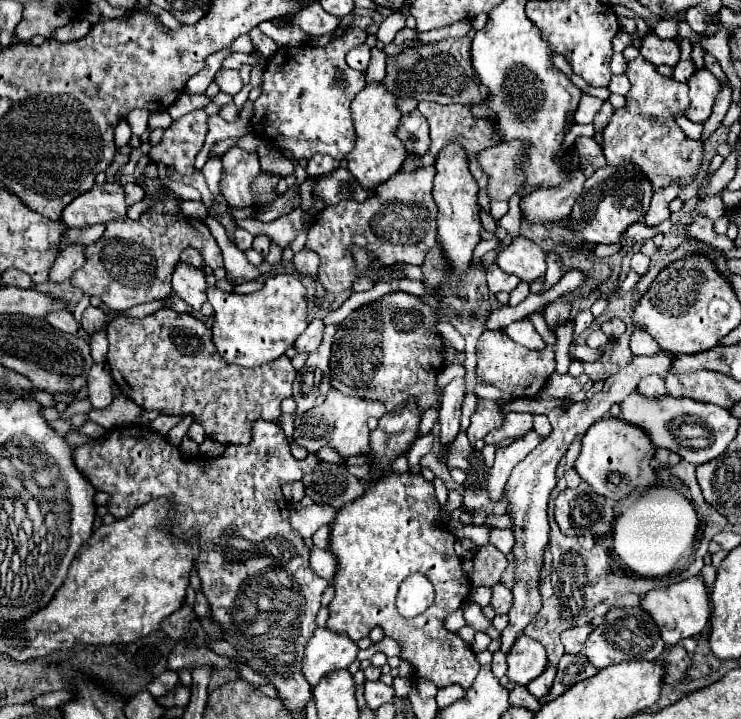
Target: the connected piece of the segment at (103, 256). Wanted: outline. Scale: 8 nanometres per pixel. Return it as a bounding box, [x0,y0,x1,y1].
[71,179,226,309]

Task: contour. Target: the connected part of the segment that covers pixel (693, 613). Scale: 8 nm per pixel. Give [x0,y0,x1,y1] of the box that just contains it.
[641,577,713,645]

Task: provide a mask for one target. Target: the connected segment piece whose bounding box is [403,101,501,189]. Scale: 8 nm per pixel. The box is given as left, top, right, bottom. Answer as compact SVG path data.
M421 101L421 103L417 105L417 111L421 111L421 113L425 115L425 119L429 121L429 127L431 127L431 147L429 147L429 155L425 155L425 159L407 157L403 169L405 169L405 171L411 171L411 169L415 169L415 167L419 167L419 165L433 165L437 153L439 153L441 147L443 147L443 143L459 141L459 143L465 147L465 151L467 151L469 167L471 167L473 177L477 179L479 189L485 189L487 183L489 183L489 177L487 177L487 173L481 169L481 165L477 163L477 155L479 155L483 149L497 145L499 139L501 139L501 135L495 131L493 121L491 121L491 119L485 119L485 117L481 117L481 119L473 117L471 109L469 109L469 107L463 107L463 105L439 105L439 103Z

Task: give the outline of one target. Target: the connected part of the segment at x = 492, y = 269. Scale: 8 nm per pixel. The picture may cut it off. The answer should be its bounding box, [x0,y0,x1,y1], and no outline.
[487,265,519,293]

